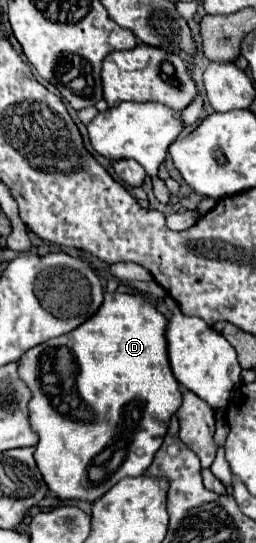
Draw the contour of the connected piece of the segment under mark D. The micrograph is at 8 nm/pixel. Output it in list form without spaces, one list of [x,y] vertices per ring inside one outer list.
[[[105,292],[99,310],[73,332],[29,348],[19,358],[19,378],[31,390],[29,424],[39,434],[35,460],[49,490],[59,498],[95,502],[125,476],[141,476],[163,444],[167,424],[181,404],[181,386],[165,356],[167,318],[141,294]]]

